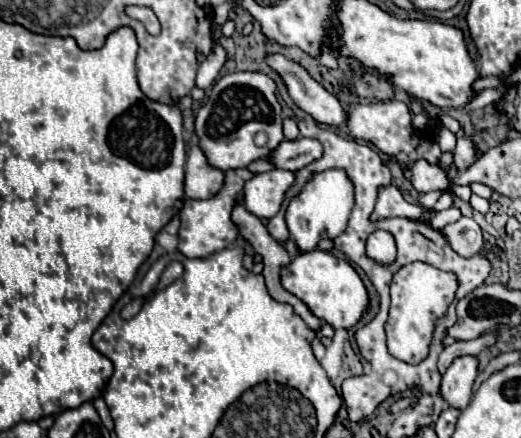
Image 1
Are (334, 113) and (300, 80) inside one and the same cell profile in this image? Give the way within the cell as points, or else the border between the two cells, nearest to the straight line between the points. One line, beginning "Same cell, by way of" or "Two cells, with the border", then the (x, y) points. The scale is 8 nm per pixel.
Same cell, by way of (321, 94)

